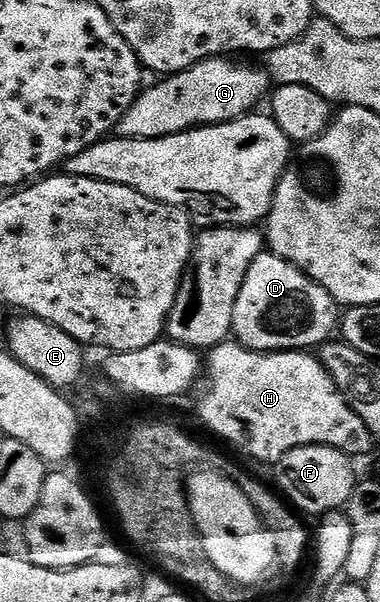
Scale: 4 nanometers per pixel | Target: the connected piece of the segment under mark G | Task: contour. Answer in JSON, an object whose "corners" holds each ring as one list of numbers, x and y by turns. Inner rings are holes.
{"corners":[[224,57,204,59,188,70,159,80,160,83,150,89,145,88,123,114,115,136,119,139,157,139,176,135,193,126,226,123,249,114,255,108,253,106,267,96,270,77,263,68,232,62]]}

